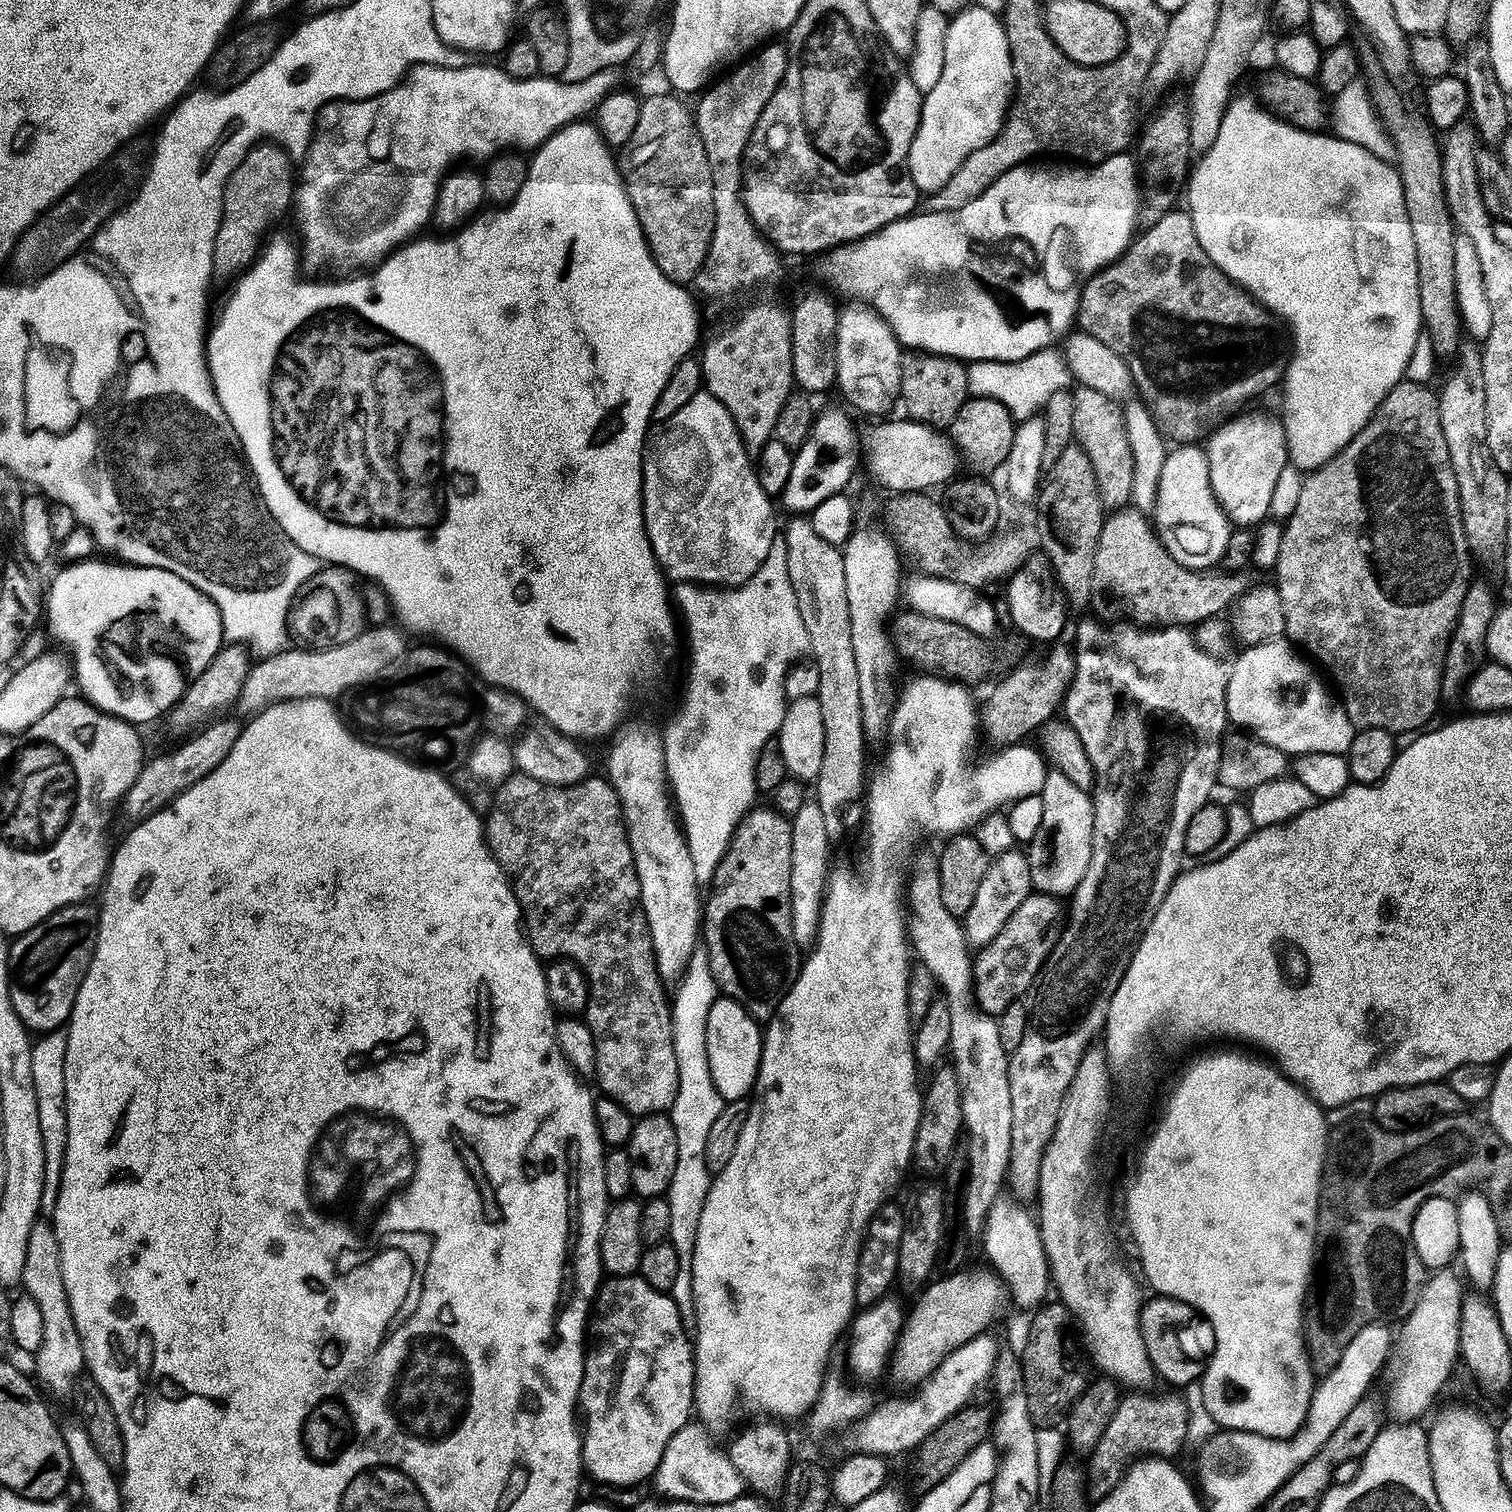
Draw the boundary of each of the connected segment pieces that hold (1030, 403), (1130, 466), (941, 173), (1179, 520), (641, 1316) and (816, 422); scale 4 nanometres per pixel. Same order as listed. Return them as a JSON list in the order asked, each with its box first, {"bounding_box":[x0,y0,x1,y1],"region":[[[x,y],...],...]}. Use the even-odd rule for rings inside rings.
[{"bounding_box":[967,347,1073,422],"region":[[[1055,347],[1044,348],[1021,360],[977,360],[969,363],[967,369],[969,393],[1002,402],[1002,406],[1010,410],[1012,419],[1017,422],[1037,415],[1050,394],[1073,383],[1072,371]]]},{"bounding_box":[1072,386,1134,509],"region":[[[1083,386],[1072,392],[1074,398],[1073,441],[1086,450],[1090,466],[1094,466],[1094,478],[1098,482],[1098,494],[1105,509],[1123,508],[1131,501],[1130,485],[1134,478],[1134,456],[1130,454],[1130,441],[1126,438],[1126,426],[1121,405],[1102,390]]]},{"bounding_box":[908,6,1014,194],"region":[[[968,6],[949,19],[944,39],[942,74],[944,76],[938,78],[932,91],[923,93],[921,118],[910,142],[908,169],[914,178],[914,186],[922,194],[931,194],[946,186],[954,170],[962,166],[966,157],[974,154],[974,150],[989,144],[1000,133],[1000,128],[1004,124],[1014,95],[1014,77],[1012,51],[1008,48],[1004,25],[997,13],[985,8]]]},{"bounding_box":[1150,442,1234,570],"region":[[[1184,442],[1169,451],[1166,463],[1162,466],[1162,478],[1158,478],[1156,505],[1150,516],[1154,521],[1156,534],[1164,544],[1165,550],[1180,565],[1193,570],[1208,570],[1219,565],[1220,559],[1224,557],[1224,551],[1228,549],[1234,525],[1222,510],[1222,506],[1216,501],[1216,495],[1210,486],[1207,451],[1203,447],[1196,447],[1200,446],[1192,442]]]},{"bounding_box":[579,1275,696,1486],"region":[[[640,1275],[635,1276],[614,1276],[605,1279],[601,1283],[594,1301],[594,1307],[590,1312],[590,1343],[586,1348],[584,1357],[584,1377],[580,1387],[579,1407],[582,1409],[582,1464],[593,1476],[593,1481],[601,1484],[611,1484],[619,1486],[640,1486],[644,1479],[651,1477],[655,1473],[658,1462],[666,1450],[666,1442],[678,1430],[687,1424],[694,1412],[694,1389],[696,1386],[696,1362],[694,1359],[694,1344],[690,1339],[690,1334],[682,1326],[682,1318],[678,1306],[674,1306],[671,1295],[666,1292],[654,1290]]]},{"bounding_box":[778,408,860,514],"region":[[[830,408],[820,413],[813,419],[811,432],[802,442],[800,448],[795,449],[792,465],[790,466],[790,482],[786,482],[784,491],[780,493],[778,500],[789,508],[792,514],[811,514],[815,508],[826,498],[839,496],[845,491],[844,488],[852,480],[852,475],[856,472],[856,464],[860,462],[860,438],[855,432],[849,418],[840,410]]]}]

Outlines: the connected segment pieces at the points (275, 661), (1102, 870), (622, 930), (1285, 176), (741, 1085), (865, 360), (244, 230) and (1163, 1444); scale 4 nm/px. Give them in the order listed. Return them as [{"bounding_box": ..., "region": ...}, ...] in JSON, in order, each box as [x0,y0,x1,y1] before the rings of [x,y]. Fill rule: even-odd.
[{"bounding_box":[238,626,405,714],"region":[[[368,626],[350,642],[330,646],[329,649],[302,649],[292,646],[283,652],[275,652],[273,656],[257,659],[246,674],[238,705],[247,714],[255,714],[264,711],[269,704],[281,704],[283,700],[332,700],[359,684],[368,684],[371,680],[378,679],[396,659],[397,663],[405,655],[405,633],[399,627],[396,628]]]},{"bounding_box":[1006,619,1230,1202],"region":[[[1099,619],[1096,620],[1084,620],[1081,622],[1080,625],[1076,628],[1076,644],[1074,643],[1074,655],[1076,658],[1076,676],[1072,680],[1072,685],[1068,688],[1068,693],[1064,696],[1064,703],[1062,705],[1062,716],[1063,719],[1067,720],[1068,724],[1070,725],[1073,730],[1076,731],[1078,734],[1078,738],[1082,738],[1082,746],[1086,746],[1086,754],[1090,758],[1090,762],[1094,766],[1094,770],[1096,771],[1096,779],[1098,781],[1098,789],[1100,788],[1100,793],[1095,793],[1094,800],[1095,800],[1095,810],[1096,813],[1094,814],[1094,834],[1092,835],[1092,853],[1090,854],[1090,866],[1086,866],[1086,874],[1082,874],[1082,882],[1078,882],[1078,886],[1076,887],[1076,891],[1072,893],[1070,897],[1070,907],[1067,909],[1066,912],[1066,923],[1063,925],[1065,926],[1064,929],[1061,927],[1059,929],[1058,935],[1055,937],[1054,943],[1051,945],[1050,951],[1048,953],[1048,958],[1044,962],[1044,967],[1040,970],[1040,975],[1034,985],[1034,993],[1036,992],[1036,1008],[1035,1004],[1034,1007],[1031,1009],[1030,1012],[1030,1023],[1028,1025],[1028,1029],[1026,1030],[1026,1034],[1022,1038],[1022,1046],[1018,1046],[1018,1050],[1014,1050],[1008,1057],[1008,1077],[1010,1078],[1010,1118],[1012,1119],[1012,1125],[1010,1126],[1010,1158],[1008,1159],[1008,1175],[1006,1177],[1006,1184],[1007,1187],[1010,1189],[1012,1187],[1011,1195],[1015,1197],[1015,1199],[1021,1202],[1029,1202],[1028,1200],[1035,1201],[1038,1196],[1037,1188],[1040,1182],[1040,1171],[1042,1170],[1042,1158],[1044,1157],[1044,1151],[1046,1150],[1048,1143],[1050,1142],[1050,1138],[1054,1134],[1054,1130],[1058,1126],[1058,1118],[1060,1117],[1060,1111],[1064,1109],[1064,1098],[1067,1096],[1068,1091],[1070,1090],[1070,1086],[1074,1082],[1074,1074],[1078,1074],[1078,1066],[1082,1062],[1082,1058],[1084,1057],[1084,1053],[1088,1051],[1089,1048],[1093,1047],[1094,1041],[1092,1040],[1101,1035],[1104,1030],[1104,1023],[1106,1022],[1106,1018],[1108,1017],[1108,1011],[1110,1010],[1110,1002],[1114,998],[1114,990],[1118,990],[1118,986],[1122,982],[1122,978],[1126,974],[1126,970],[1130,966],[1130,958],[1134,954],[1134,950],[1136,949],[1136,943],[1140,941],[1140,936],[1144,933],[1144,928],[1151,920],[1154,918],[1154,914],[1158,910],[1158,906],[1162,902],[1162,898],[1166,895],[1166,893],[1170,890],[1170,886],[1176,880],[1176,877],[1180,875],[1182,871],[1182,865],[1180,863],[1183,860],[1186,860],[1186,853],[1184,850],[1184,835],[1186,834],[1186,826],[1190,826],[1190,818],[1194,818],[1194,814],[1198,810],[1202,810],[1202,806],[1206,803],[1209,803],[1213,799],[1212,796],[1212,787],[1217,787],[1218,784],[1218,777],[1220,775],[1220,754],[1222,751],[1222,741],[1225,739],[1226,731],[1224,732],[1224,727],[1229,727],[1230,721],[1228,719],[1228,674],[1229,669],[1227,667],[1223,668],[1221,661],[1217,659],[1215,656],[1211,656],[1210,653],[1207,653],[1206,650],[1202,650],[1196,644],[1195,635],[1187,627],[1184,626],[1137,626],[1131,622],[1116,622],[1113,628],[1107,628],[1104,623],[1101,622]],[[1132,792],[1136,792],[1136,800],[1140,800],[1140,804],[1120,804],[1120,800],[1132,800]]]},{"bounding_box":[483,774,678,1118],"region":[[[513,774],[507,780],[503,780],[495,789],[492,806],[486,813],[483,826],[492,857],[498,862],[498,866],[506,874],[509,882],[512,883],[516,901],[520,903],[520,915],[524,931],[537,956],[572,960],[586,974],[588,979],[588,1007],[584,1009],[582,1018],[590,1026],[590,1034],[594,1034],[594,1050],[596,1051],[596,1075],[594,1080],[595,1083],[600,1083],[599,1091],[603,1095],[614,1098],[614,1102],[618,1102],[618,1106],[625,1108],[634,1118],[656,1113],[667,1113],[678,1094],[678,1062],[674,1058],[672,1005],[669,993],[668,996],[664,993],[666,984],[665,981],[660,979],[650,930],[644,917],[644,909],[640,906],[640,879],[636,873],[636,867],[632,865],[632,847],[628,841],[628,827],[624,824],[624,810],[620,807],[618,794],[612,789],[607,779],[600,777],[599,780],[595,774],[580,780],[577,784],[568,784],[565,788],[540,782],[538,778]]]},{"bounding_box":[1186,95,1422,470],"region":[[[1237,95],[1224,111],[1218,138],[1214,138],[1210,150],[1203,153],[1191,169],[1186,181],[1186,197],[1188,196],[1186,211],[1192,217],[1194,234],[1198,234],[1202,250],[1206,250],[1206,254],[1217,264],[1220,271],[1225,272],[1235,284],[1239,284],[1245,292],[1263,304],[1273,317],[1280,319],[1281,316],[1288,323],[1290,355],[1282,381],[1282,389],[1284,388],[1282,423],[1284,434],[1288,438],[1288,458],[1301,470],[1321,468],[1368,425],[1382,398],[1386,398],[1392,387],[1405,379],[1407,363],[1410,362],[1414,346],[1422,333],[1418,298],[1418,258],[1414,254],[1414,234],[1410,234],[1410,218],[1406,214],[1399,171],[1389,161],[1379,160],[1374,154],[1370,154],[1370,150],[1354,146],[1354,142],[1346,142],[1335,135],[1298,129],[1273,115],[1256,100],[1257,105],[1254,101],[1239,96]]]},{"bounding_box":[706,995,761,1101],"region":[[[717,995],[706,1018],[706,1058],[710,1058],[710,1078],[714,1078],[714,1086],[725,1101],[743,1097],[744,1091],[755,1085],[761,1047],[761,1025],[736,1000]]]},{"bounding_box":[835,302,902,418],"region":[[[859,302],[849,303],[849,308],[841,307],[839,309],[836,318],[836,383],[835,387],[840,388],[840,392],[857,408],[860,412],[869,412],[872,418],[880,418],[885,414],[883,412],[888,412],[892,408],[892,403],[897,403],[898,397],[900,395],[900,379],[902,378],[902,345],[899,340],[896,339],[896,335],[890,330],[890,326],[885,320],[874,311],[871,306],[866,304],[861,304]]]},{"bounding_box":[212,142,294,277],"region":[[[259,142],[245,154],[224,187],[224,213],[214,242],[212,270],[217,277],[245,271],[261,247],[260,235],[294,204],[294,161],[280,145]]]},{"bounding_box":[1086,1390,1188,1502],"region":[[[1132,1390],[1121,1395],[1120,1404],[1114,1410],[1105,1432],[1098,1438],[1093,1454],[1086,1461],[1086,1491],[1089,1501],[1095,1502],[1106,1498],[1118,1486],[1118,1482],[1128,1470],[1133,1460],[1146,1456],[1176,1458],[1184,1439],[1188,1436],[1188,1404],[1180,1396],[1155,1396],[1152,1390]]]}]

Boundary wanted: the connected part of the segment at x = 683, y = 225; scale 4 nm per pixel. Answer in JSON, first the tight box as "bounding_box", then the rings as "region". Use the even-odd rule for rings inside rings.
{"bounding_box":[618,94,714,278],"region":[[[652,94],[640,103],[638,114],[638,126],[634,126],[634,134],[630,134],[630,142],[626,142],[618,152],[618,167],[620,178],[624,181],[624,191],[628,194],[628,200],[632,209],[636,211],[636,217],[640,223],[640,229],[644,231],[644,240],[649,246],[655,245],[656,236],[651,232],[652,224],[648,220],[660,220],[663,216],[672,216],[661,226],[660,244],[664,247],[664,256],[659,250],[653,251],[654,262],[659,264],[669,276],[684,278],[689,274],[699,272],[701,261],[697,259],[696,252],[688,248],[688,244],[700,244],[700,248],[706,250],[710,246],[710,238],[714,230],[714,194],[712,193],[712,175],[706,158],[706,150],[700,141],[700,135],[696,129],[696,121],[693,113],[686,105],[682,104],[679,97],[666,94]],[[695,212],[704,212],[704,220],[679,220],[676,216],[692,216]]]}

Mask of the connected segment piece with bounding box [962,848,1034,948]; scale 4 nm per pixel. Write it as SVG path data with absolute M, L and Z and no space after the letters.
M1018 848L999 853L988 865L987 872L978 886L974 906L963 917L965 939L971 947L981 948L991 942L1002 930L1014 911L1033 892L1027 855Z

